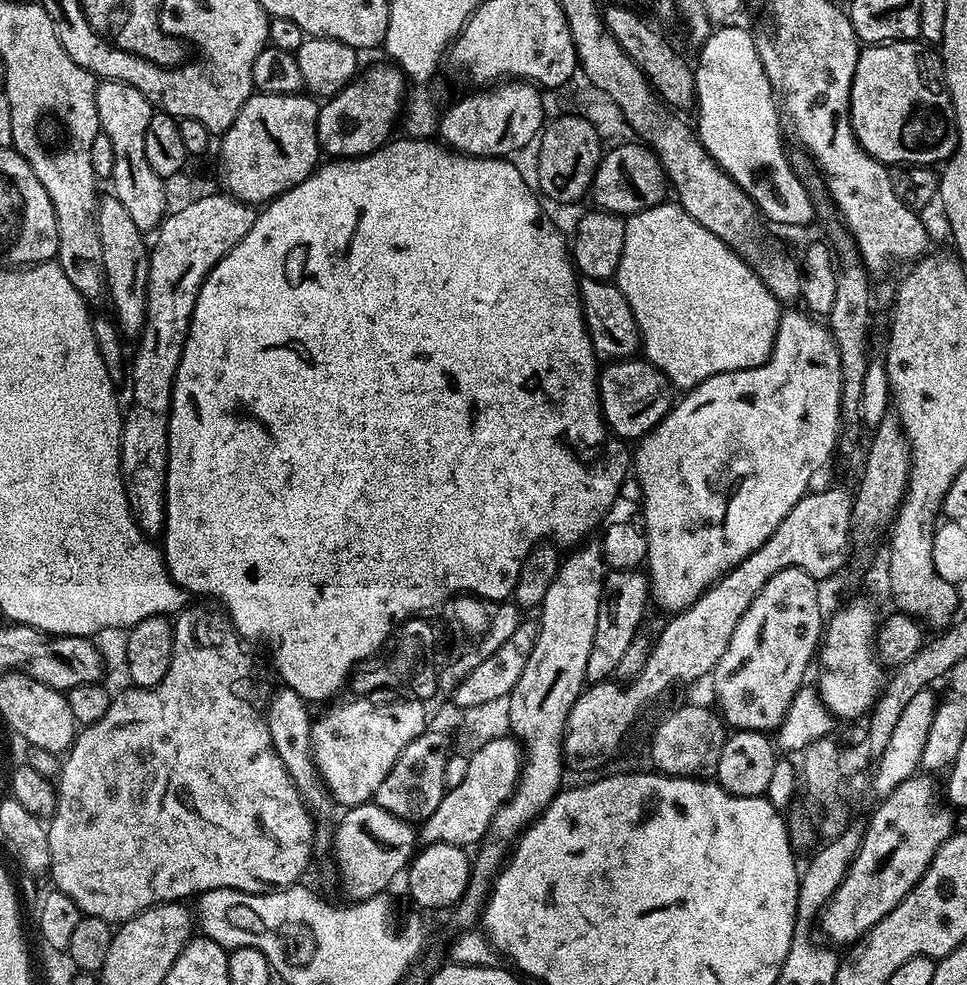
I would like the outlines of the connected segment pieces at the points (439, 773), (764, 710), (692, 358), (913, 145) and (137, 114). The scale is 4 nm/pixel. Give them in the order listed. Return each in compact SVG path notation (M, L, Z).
M431 730L424 731L394 762L390 774L382 778L382 786L378 786L374 802L382 806L390 814L394 814L399 820L409 822L423 822L431 818L438 810L438 804L442 802L445 794L444 786L444 761L446 752L443 752L445 737Z
M797 568L778 570L734 626L722 658L710 673L720 703L718 712L725 725L768 734L782 724L792 699L805 683L804 671L811 660L813 663L822 640L817 583L813 576Z
M665 202L655 204L653 208L642 208L639 212L633 212L624 221L622 258L616 267L614 283L616 287L622 290L626 302L638 322L643 355L648 363L653 364L658 371L666 373L668 380L677 389L691 390L706 378L710 378L719 372L756 368L760 364L765 364L769 356L772 355L772 348L776 344L776 331L782 315L781 301L777 300L776 296L769 291L763 280L760 279L755 267L751 263L747 264L736 252L739 251L735 247L723 244L717 236L710 234L710 230L706 230L706 226L694 222L694 218L690 218L690 214L686 214L686 210L676 202Z
M893 40L887 44L873 44L861 51L852 75L852 129L863 146L885 166L894 164L931 165L936 156L932 140L904 140L904 131L912 115L923 104L932 100L932 92L924 85L920 60L916 57L915 43Z
M104 80L96 86L96 105L100 131L110 138L114 146L114 170L110 177L111 191L126 206L134 226L143 234L159 229L161 220L169 211L168 196L164 193L165 181L150 166L146 158L146 126L150 126L154 108L137 88L121 80Z

